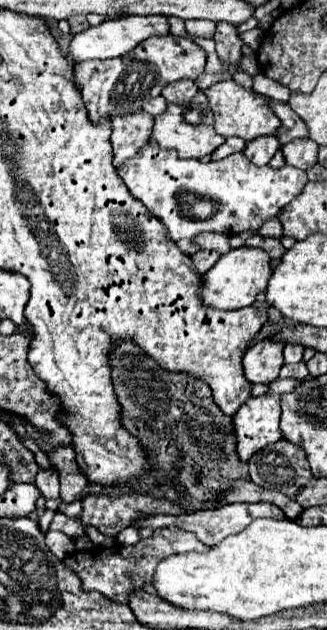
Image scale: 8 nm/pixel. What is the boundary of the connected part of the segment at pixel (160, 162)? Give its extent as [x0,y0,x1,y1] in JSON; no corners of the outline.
[116,140,308,242]

